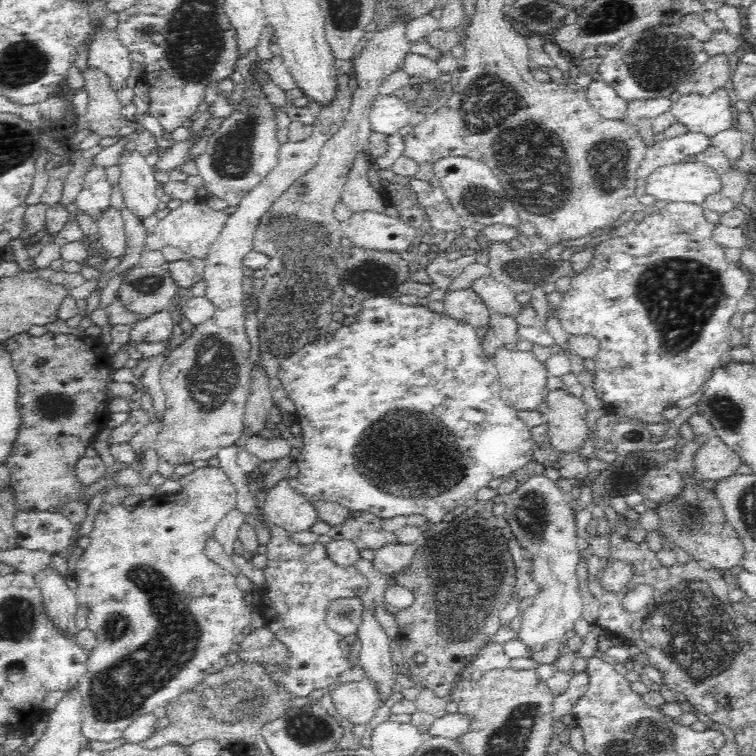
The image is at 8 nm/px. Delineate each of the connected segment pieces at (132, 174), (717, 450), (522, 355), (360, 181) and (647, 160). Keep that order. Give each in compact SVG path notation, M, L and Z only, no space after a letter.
M125 150L118 160L120 188L122 190L125 208L142 220L154 214L161 207L156 195L158 181L153 168L138 151Z
M708 437L709 440L698 448L694 456L695 473L699 481L722 480L736 474L743 463L720 437Z
M507 348L496 350L493 359L499 376L502 400L517 411L540 408L540 403L546 399L543 391L549 375L545 363L536 359L532 351L508 350Z
M362 151L350 169L347 183L344 185L341 202L354 213L374 211L387 214L384 191L374 187L368 176L368 168L374 165L366 151Z
M690 131L676 138L662 139L647 147L644 160L637 170L637 176L647 179L659 166L693 159L710 145L712 144L709 136Z

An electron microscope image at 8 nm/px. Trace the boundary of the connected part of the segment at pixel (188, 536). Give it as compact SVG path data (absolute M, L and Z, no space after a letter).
M210 465L196 469L192 474L186 475L183 480L184 490L177 494L169 494L170 500L165 500L167 496L164 496L162 500L157 499L155 502L146 500L146 504L137 504L134 510L128 510L124 504L110 506L103 501L100 512L96 516L96 522L94 522L94 529L89 535L90 545L83 550L83 554L77 560L76 572L73 573L77 588L73 592L77 597L78 606L87 608L86 628L92 631L97 638L97 645L93 651L89 652L87 671L84 676L80 677L76 686L82 695L83 711L85 712L81 732L88 741L114 742L114 740L123 738L126 728L129 728L132 722L150 713L161 713L171 700L176 699L184 691L192 690L208 675L220 672L228 666L228 653L236 648L233 641L234 636L250 625L251 609L246 605L245 594L238 589L236 575L212 562L204 553L204 542L213 537L218 522L225 518L228 512L236 509L236 488L221 467L216 468Z

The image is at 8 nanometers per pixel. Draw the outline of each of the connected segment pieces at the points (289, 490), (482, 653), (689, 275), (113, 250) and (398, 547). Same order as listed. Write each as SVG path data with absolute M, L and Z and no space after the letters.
M287 479L267 490L261 511L266 521L289 534L308 531L318 522L313 501L298 493Z
M490 640L478 651L472 662L461 670L460 677L466 680L478 680L487 671L502 670L510 666L512 660L505 653L504 647Z
M667 203L658 205L653 212L641 216L635 229L627 236L610 238L597 241L594 249L594 257L589 262L589 267L574 276L571 280L571 288L563 294L559 303L558 318L560 326L569 334L574 336L594 336L600 343L600 350L593 358L594 379L593 388L600 400L603 400L609 412L624 414L630 418L635 417L644 423L665 423L669 420L663 418L662 412L666 408L672 408L678 400L686 398L701 390L714 369L718 367L721 359L727 355L731 347L730 320L737 310L738 302L751 287L750 274L740 265L729 264L725 259L725 250L712 238L712 228L716 224L710 223L704 217L704 210L700 204Z
M110 207L97 222L100 244L109 258L122 258L127 249L124 220L119 209Z
M390 543L375 550L374 568L390 579L410 564L416 548L410 544Z

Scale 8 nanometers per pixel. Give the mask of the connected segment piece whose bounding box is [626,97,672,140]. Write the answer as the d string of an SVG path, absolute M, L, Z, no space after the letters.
M653 98L643 99L638 101L630 101L628 104L628 114L626 117L630 119L630 123L638 127L642 134L641 138L650 136L650 124L663 113L671 109L672 102L669 98Z

